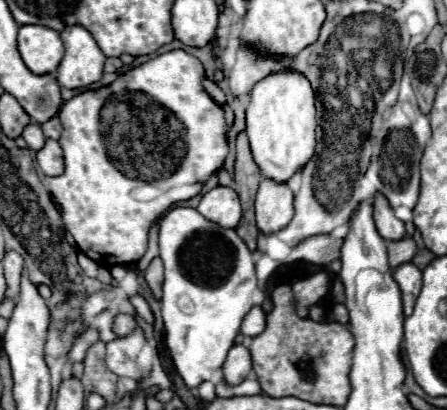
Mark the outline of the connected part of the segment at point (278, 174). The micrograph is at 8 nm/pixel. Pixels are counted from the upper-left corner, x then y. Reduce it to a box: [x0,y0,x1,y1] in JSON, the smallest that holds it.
[246,71,316,183]

